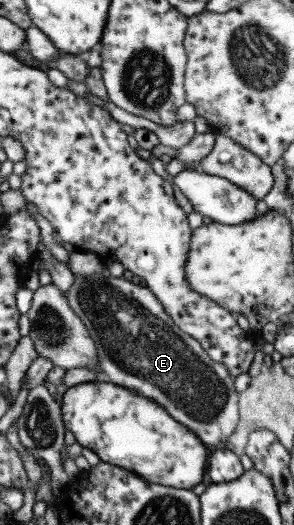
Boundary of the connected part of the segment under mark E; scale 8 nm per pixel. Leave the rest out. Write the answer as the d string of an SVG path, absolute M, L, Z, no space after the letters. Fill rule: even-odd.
M93 273L87 277L73 275L73 283L64 295L68 307L81 319L94 340L103 379L123 388L137 390L139 395L155 400L169 412L169 416L173 416L173 420L193 432L208 449L224 449L225 440L233 434L239 422L238 393L233 389L233 376L222 364L212 362L194 338L172 324L149 288L141 287L135 279Z

